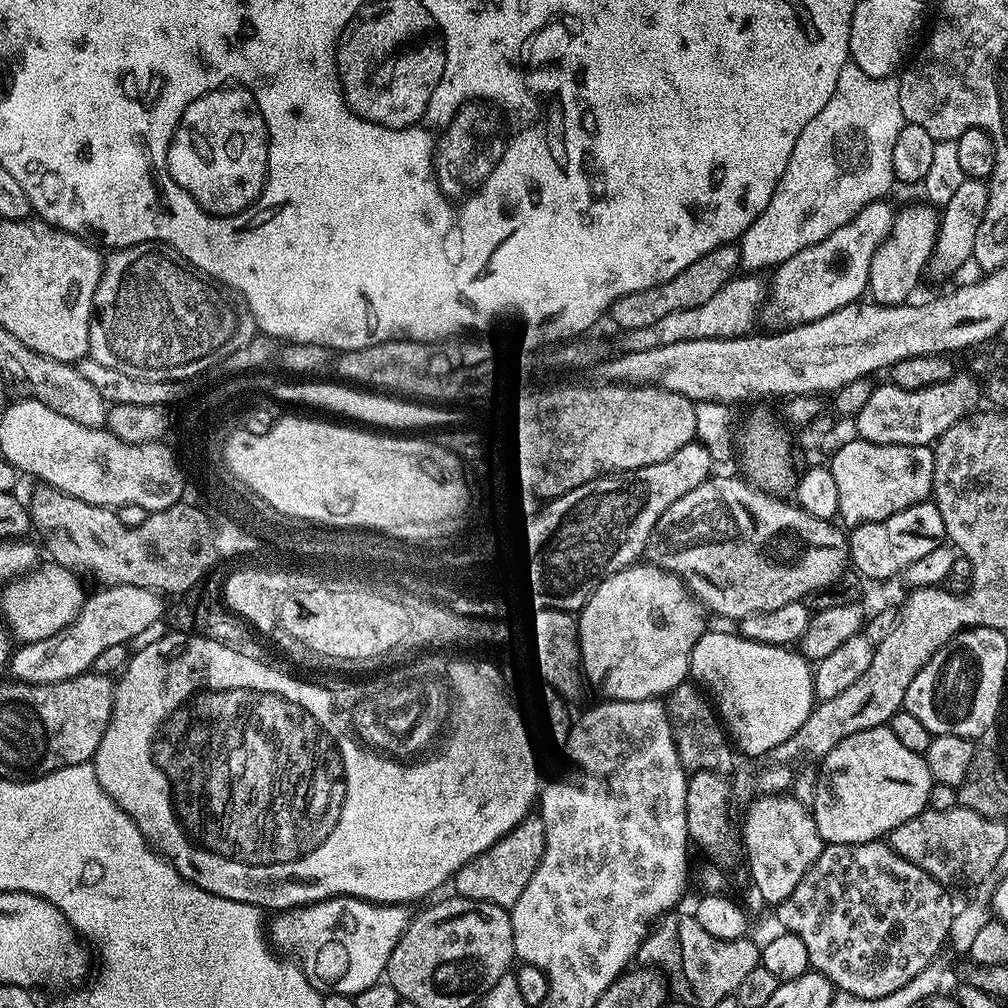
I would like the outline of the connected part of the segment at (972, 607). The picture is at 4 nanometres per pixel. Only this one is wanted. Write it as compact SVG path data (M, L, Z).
M973 579L964 595L953 595L948 588L939 585L915 587L911 591L902 610L899 609L891 634L875 647L870 667L836 696L840 700L842 741L850 734L887 725L893 714L901 711L908 684L933 654L961 630L984 627L984 620L980 620L980 596L976 596Z

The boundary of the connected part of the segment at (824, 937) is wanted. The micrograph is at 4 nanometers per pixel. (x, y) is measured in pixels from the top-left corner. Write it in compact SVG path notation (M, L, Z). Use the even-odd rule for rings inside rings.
M871 840L865 844L825 843L822 854L812 864L810 870L802 878L802 882L795 887L794 894L783 903L775 905L774 913L782 920L787 933L802 938L809 955L810 965L814 966L815 971L821 972L839 991L849 992L863 1000L873 1000L874 998L886 998L886 994L894 994L894 990L902 990L902 986L906 986L906 982L910 982L912 978L922 974L922 970L926 970L926 966L930 966L937 959L935 956L939 954L940 947L948 940L947 929L951 926L954 915L952 896L948 892L951 891L945 885L930 878L930 874L926 874L926 870L914 866L914 862L906 862L886 842Z

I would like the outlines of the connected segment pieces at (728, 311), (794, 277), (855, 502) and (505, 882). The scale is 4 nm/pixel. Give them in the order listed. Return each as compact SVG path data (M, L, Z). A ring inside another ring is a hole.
M740 274L732 279L710 302L702 306L690 306L690 310L673 310L665 314L654 326L642 326L642 330L627 333L629 352L654 350L658 346L674 346L674 342L698 342L699 340L732 340L735 336L747 336L756 324L756 315L764 304L764 284L756 274Z
M887 199L866 205L846 226L834 230L822 242L802 250L775 269L776 296L782 307L788 308L789 321L811 322L842 310L842 306L857 303L869 291L871 259L892 234L894 212Z
M851 439L833 454L830 462L838 490L838 516L848 526L885 520L932 496L936 453L929 445L875 444Z
M529 814L502 839L495 840L482 854L459 868L454 877L455 895L463 900L490 902L494 906L511 910L522 890L526 890L526 882L534 878L534 870L538 870L538 862L545 850L546 826L538 814Z

